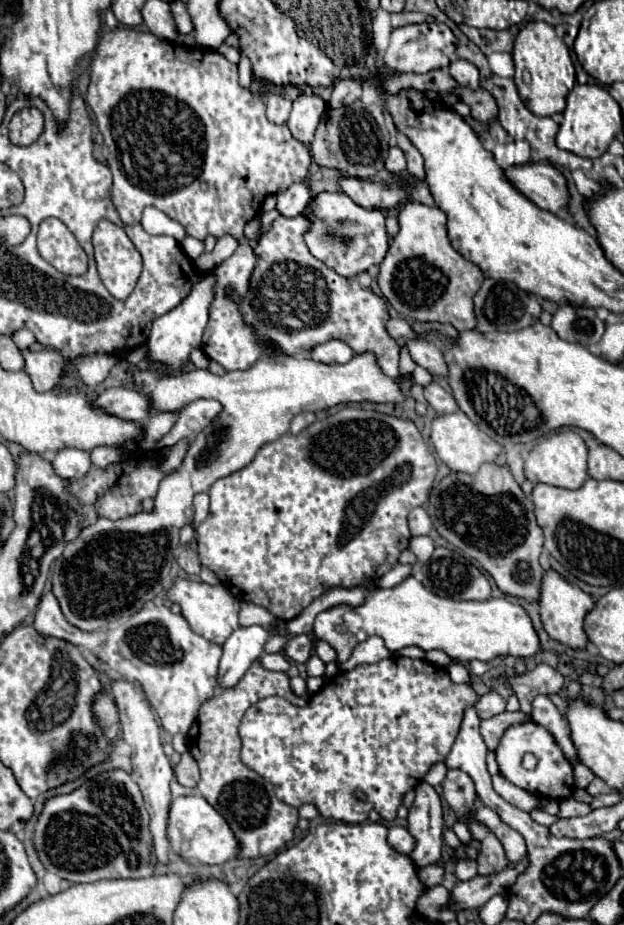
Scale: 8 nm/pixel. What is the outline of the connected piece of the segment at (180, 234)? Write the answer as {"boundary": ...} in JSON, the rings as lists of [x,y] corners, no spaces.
{"boundary":[[[146,207],[144,209],[142,227],[152,235],[172,235],[176,241],[182,241],[186,237],[186,229],[180,223],[176,223],[174,219],[168,219],[156,207]]]}

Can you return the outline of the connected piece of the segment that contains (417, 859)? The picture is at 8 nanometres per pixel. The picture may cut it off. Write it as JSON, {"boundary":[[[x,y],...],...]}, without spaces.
{"boundary":[[[424,781],[416,787],[416,799],[408,813],[408,831],[416,839],[410,859],[418,867],[438,863],[444,833],[442,803],[434,787]]]}

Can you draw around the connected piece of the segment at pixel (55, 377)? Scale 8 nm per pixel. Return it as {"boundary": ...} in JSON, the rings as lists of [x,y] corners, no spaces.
{"boundary":[[[40,349],[40,351],[24,351],[26,367],[24,371],[30,375],[36,391],[50,391],[62,381],[64,359],[60,359],[58,351]]]}

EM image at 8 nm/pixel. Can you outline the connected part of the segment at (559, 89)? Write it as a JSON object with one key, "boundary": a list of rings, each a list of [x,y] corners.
{"boundary":[[[530,21],[526,27],[520,29],[514,41],[512,57],[516,63],[514,81],[526,107],[538,117],[562,113],[566,107],[566,97],[576,83],[576,75],[570,59],[570,49],[556,35],[554,27],[544,21]]]}

